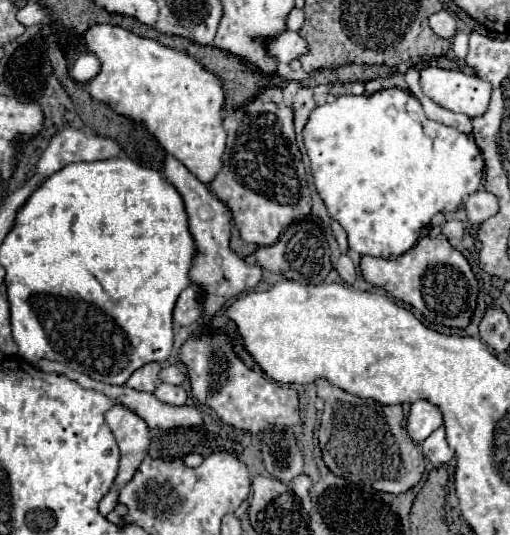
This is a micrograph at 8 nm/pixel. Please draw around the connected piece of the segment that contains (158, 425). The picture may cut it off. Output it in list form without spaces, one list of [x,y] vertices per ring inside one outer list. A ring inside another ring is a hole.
[[[39,361],[37,365],[35,365],[37,369],[41,369],[41,371],[57,371],[57,373],[65,373],[67,377],[71,377],[71,379],[75,379],[75,381],[79,381],[81,385],[85,385],[85,387],[91,387],[91,389],[97,389],[97,391],[101,391],[101,393],[105,393],[105,395],[109,395],[113,401],[117,401],[117,403],[123,403],[125,407],[129,407],[131,411],[135,411],[139,417],[143,417],[145,421],[147,421],[147,425],[149,427],[153,427],[153,429],[173,429],[173,427],[197,427],[197,425],[201,425],[203,423],[203,415],[201,415],[201,411],[195,407],[195,405],[183,405],[183,407],[175,407],[175,405],[167,405],[167,403],[163,403],[163,401],[159,401],[153,393],[145,393],[145,391],[135,391],[135,389],[129,389],[129,387],[113,387],[113,385],[105,385],[105,383],[97,383],[97,381],[93,381],[93,379],[89,379],[89,377],[85,377],[85,375],[81,375],[81,373],[75,373],[73,369],[69,369],[69,367],[65,367],[63,363],[57,363],[57,361]]]

